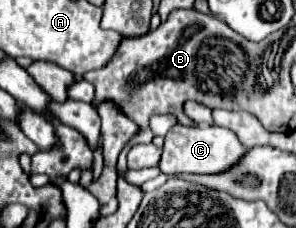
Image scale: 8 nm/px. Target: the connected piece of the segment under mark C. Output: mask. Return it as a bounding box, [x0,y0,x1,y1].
[159,124,247,174]

